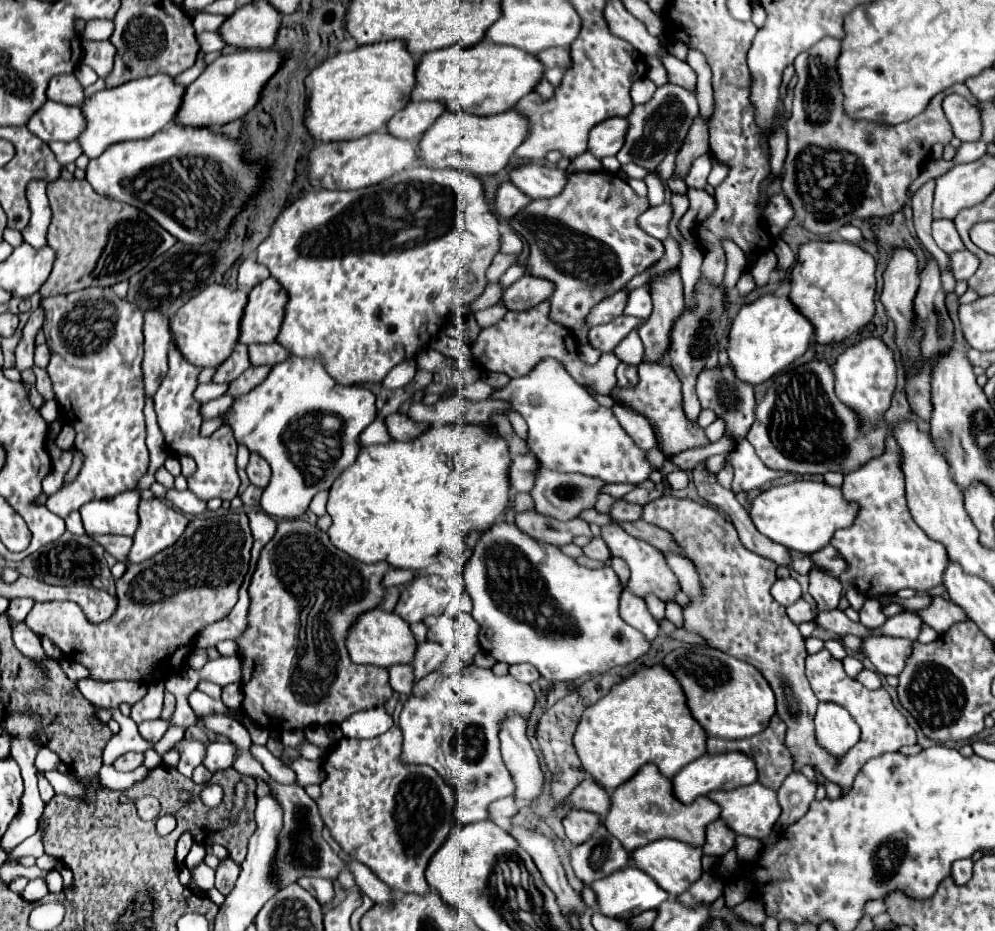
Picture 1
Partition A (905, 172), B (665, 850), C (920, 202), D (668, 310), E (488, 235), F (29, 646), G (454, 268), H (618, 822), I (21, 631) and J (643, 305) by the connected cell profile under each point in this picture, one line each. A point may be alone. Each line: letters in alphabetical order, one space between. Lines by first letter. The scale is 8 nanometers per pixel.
A
B
C
D
E G
F I
H
J

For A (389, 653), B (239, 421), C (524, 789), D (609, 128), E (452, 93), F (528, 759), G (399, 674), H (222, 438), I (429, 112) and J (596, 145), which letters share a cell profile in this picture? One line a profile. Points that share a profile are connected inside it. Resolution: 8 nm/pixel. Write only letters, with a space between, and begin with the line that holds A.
A
B
C F
D J
E
G
H
I

